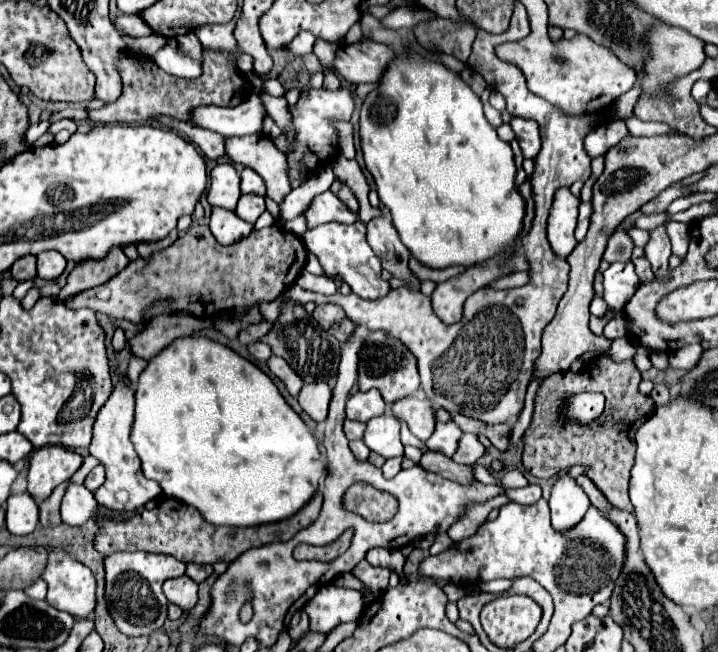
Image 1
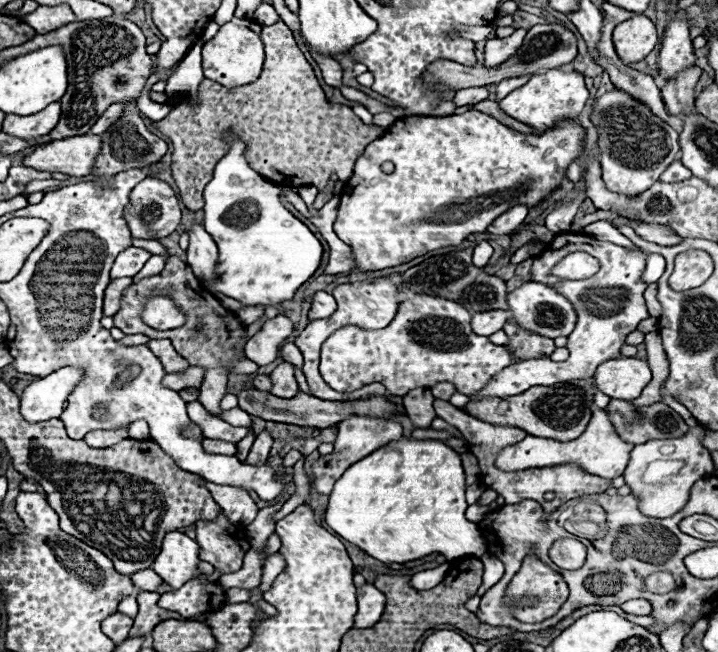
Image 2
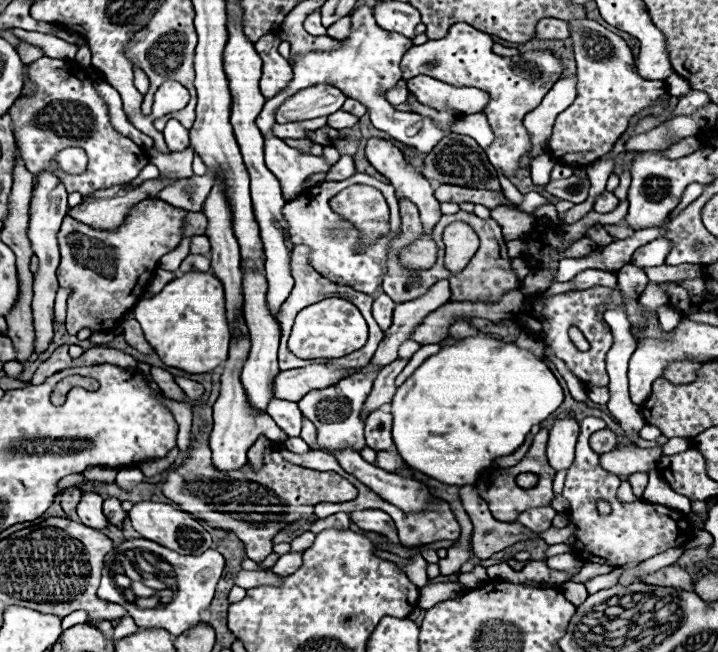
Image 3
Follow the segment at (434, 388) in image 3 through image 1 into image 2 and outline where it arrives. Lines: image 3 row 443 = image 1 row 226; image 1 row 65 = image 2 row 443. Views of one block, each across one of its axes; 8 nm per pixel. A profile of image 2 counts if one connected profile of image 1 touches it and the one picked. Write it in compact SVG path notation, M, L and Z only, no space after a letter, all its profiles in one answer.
M402 438L398 442L386 444L386 448L372 452L364 460L358 460L356 464L352 464L352 468L348 468L348 472L344 472L340 480L336 480L330 492L330 502L324 520L344 540L358 546L368 556L384 564L406 564L434 552L444 554L448 560L464 556L480 558L488 552L488 546L478 524L466 520L464 516L468 508L464 500L464 490L464 468L458 452L454 452L440 440Z

